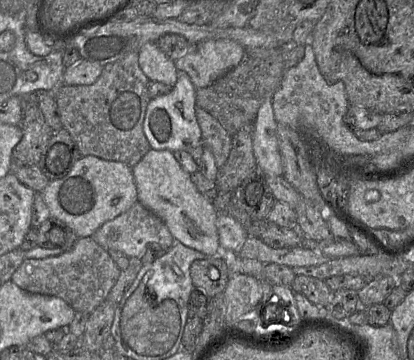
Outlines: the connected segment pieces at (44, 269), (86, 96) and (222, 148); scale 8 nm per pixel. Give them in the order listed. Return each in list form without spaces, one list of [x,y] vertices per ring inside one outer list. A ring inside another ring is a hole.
[[[86,236],[78,238],[70,250],[60,255],[44,259],[25,258],[11,280],[27,292],[59,297],[75,311],[90,314],[107,299],[120,272],[107,250],[91,236]]]
[[[120,62],[103,67],[99,78],[91,85],[59,85],[54,93],[58,114],[82,156],[96,156],[104,160],[124,162],[134,167],[151,149],[143,131],[143,122],[150,95],[147,86],[129,73]]]
[[[196,105],[196,117],[202,132],[202,143],[212,151],[217,168],[222,167],[230,154],[232,136],[205,109]]]

